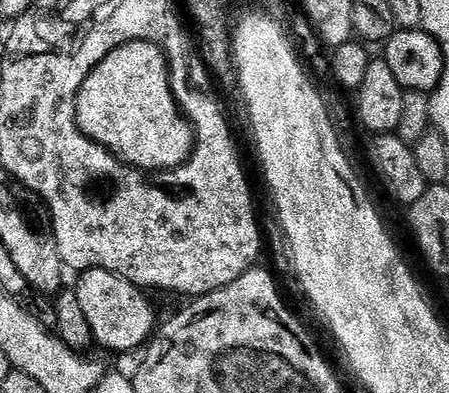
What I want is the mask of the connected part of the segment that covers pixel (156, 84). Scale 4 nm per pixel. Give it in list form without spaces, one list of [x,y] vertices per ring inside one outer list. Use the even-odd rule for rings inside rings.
[[[129,41],[111,51],[93,68],[76,97],[76,125],[85,137],[92,139],[129,168],[143,173],[174,170],[189,160],[196,138],[193,126],[181,112],[171,87],[170,63],[164,48],[153,41]]]

